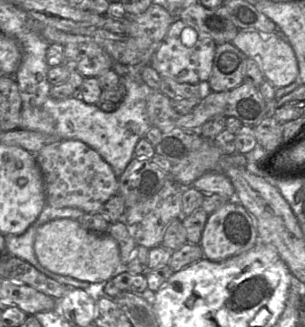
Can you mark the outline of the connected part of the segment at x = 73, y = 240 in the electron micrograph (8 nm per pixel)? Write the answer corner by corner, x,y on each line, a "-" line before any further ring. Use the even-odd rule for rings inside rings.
54,219
40,226
34,248
39,262
49,271
89,283
107,282
122,267
118,243
107,233
87,230
77,219

